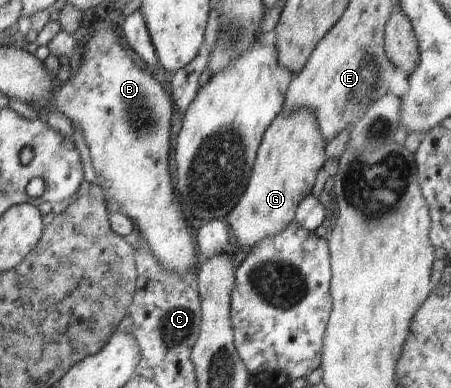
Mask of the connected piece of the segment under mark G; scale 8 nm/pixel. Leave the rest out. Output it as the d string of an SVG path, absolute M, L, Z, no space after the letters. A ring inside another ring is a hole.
M284 109L265 131L244 195L226 217L239 248L252 248L266 236L276 236L292 220L304 198L310 195L315 179L325 164L325 144L315 115L307 109Z

